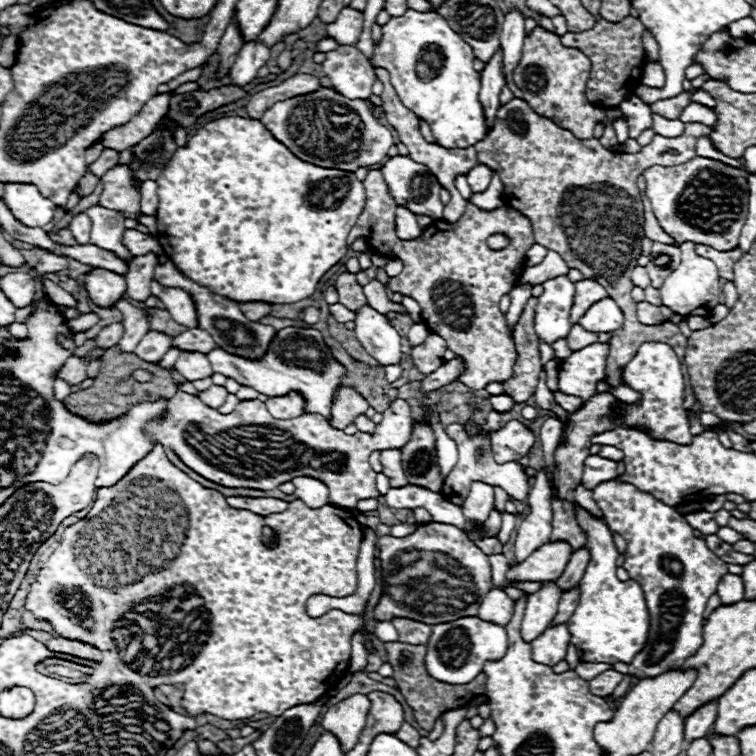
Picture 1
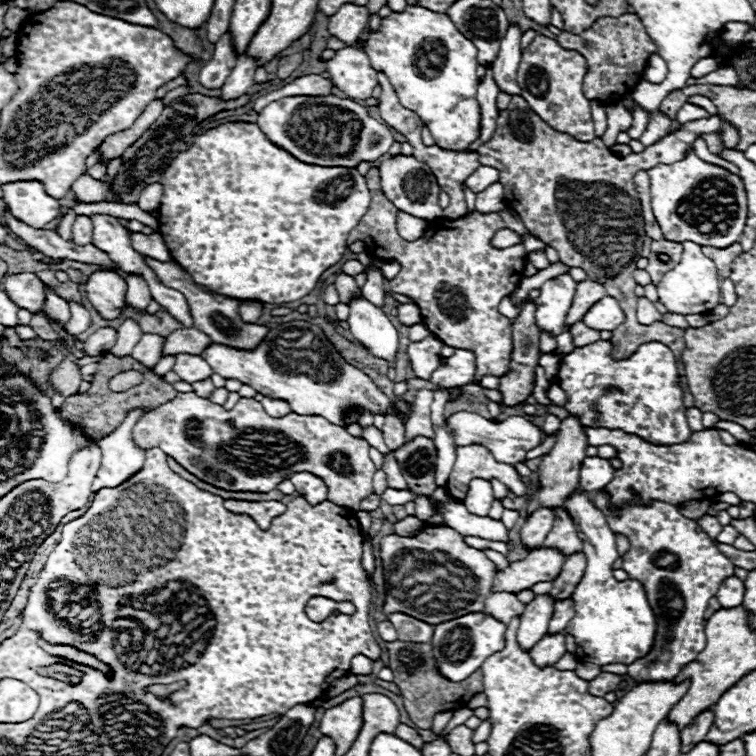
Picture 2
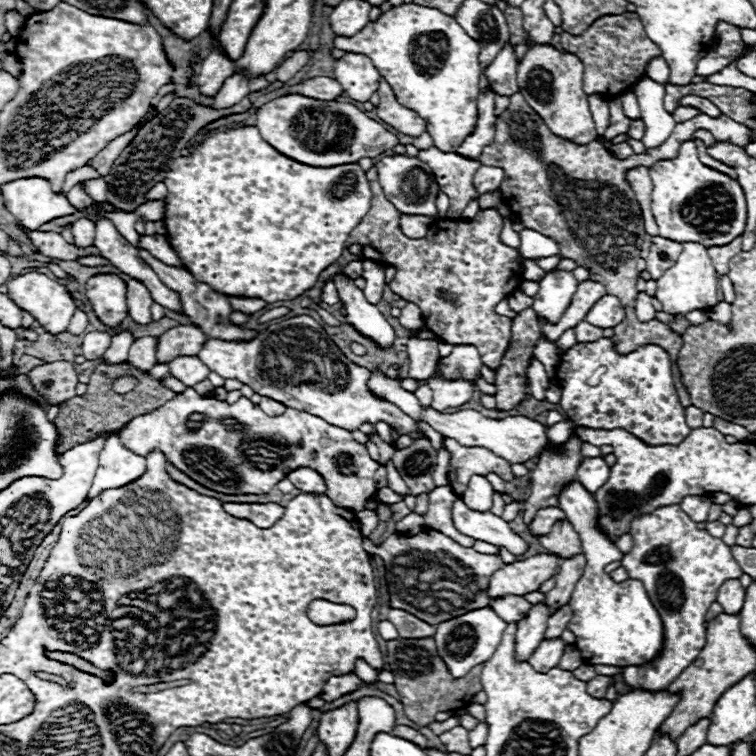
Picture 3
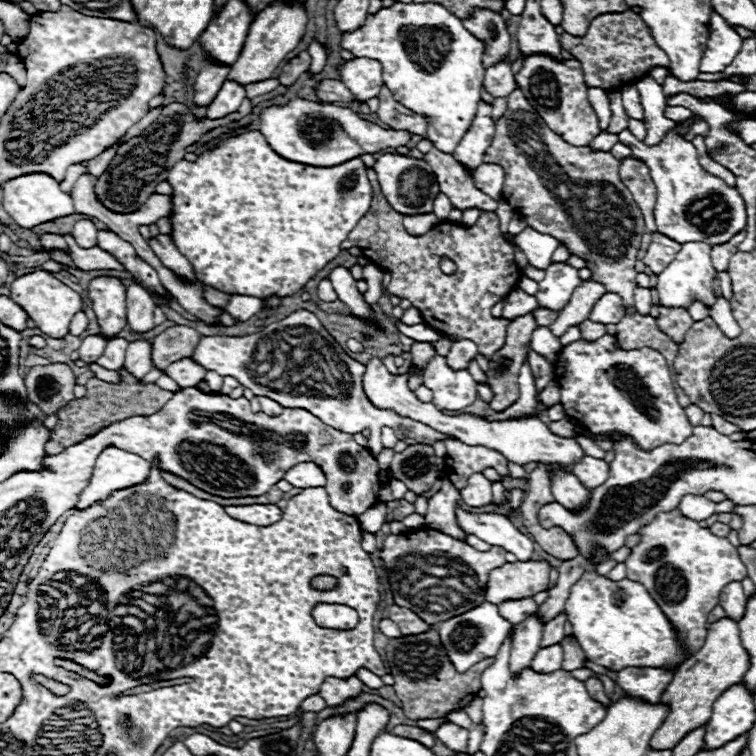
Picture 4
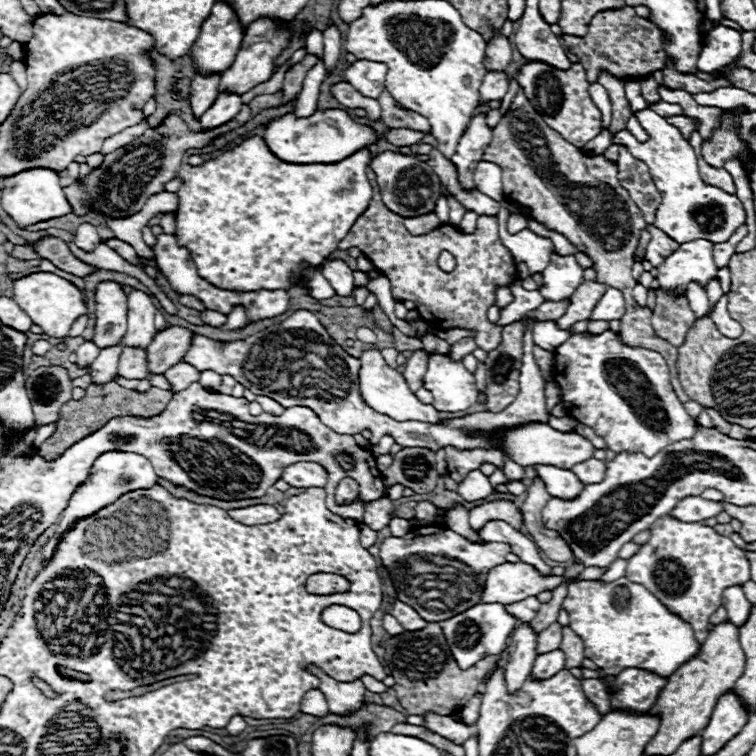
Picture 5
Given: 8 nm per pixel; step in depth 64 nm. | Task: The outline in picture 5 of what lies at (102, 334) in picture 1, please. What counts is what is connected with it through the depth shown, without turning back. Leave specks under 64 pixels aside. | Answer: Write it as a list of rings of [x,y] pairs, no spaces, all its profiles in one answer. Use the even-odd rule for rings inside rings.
[[[86,342],[86,344],[82,344],[78,350],[76,350],[76,366],[78,368],[88,368],[94,360],[96,360],[96,356],[100,354],[100,348],[94,344],[94,342]]]

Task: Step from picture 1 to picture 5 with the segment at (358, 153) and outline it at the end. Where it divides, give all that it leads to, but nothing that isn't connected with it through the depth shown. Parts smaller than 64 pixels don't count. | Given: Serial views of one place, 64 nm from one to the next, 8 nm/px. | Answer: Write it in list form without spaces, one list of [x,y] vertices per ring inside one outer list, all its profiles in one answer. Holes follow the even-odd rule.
[[[316,110],[310,118],[294,118],[292,114],[286,114],[280,120],[274,120],[264,130],[262,138],[266,140],[266,146],[270,146],[270,152],[276,154],[276,158],[282,158],[282,162],[294,162],[294,164],[314,164],[314,162],[338,162],[362,146],[370,146],[376,142],[376,134],[368,126],[356,124],[346,112],[342,110]],[[392,128],[388,134],[388,140],[396,146],[412,146],[418,144],[428,132],[418,132],[418,130],[408,130],[408,128]]]

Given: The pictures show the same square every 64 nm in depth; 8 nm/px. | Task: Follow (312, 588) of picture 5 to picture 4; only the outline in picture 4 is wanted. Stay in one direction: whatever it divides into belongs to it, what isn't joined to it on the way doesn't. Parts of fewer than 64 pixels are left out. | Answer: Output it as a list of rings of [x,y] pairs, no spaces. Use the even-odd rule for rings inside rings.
[[[316,576],[310,580],[310,586],[314,586],[316,590],[330,590],[338,586],[338,580],[334,576]]]

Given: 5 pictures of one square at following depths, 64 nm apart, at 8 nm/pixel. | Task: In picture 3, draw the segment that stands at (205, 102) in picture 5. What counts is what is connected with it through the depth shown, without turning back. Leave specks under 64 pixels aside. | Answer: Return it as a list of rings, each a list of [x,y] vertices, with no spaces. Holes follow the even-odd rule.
[[[212,50],[212,54],[202,64],[200,76],[198,76],[198,88],[202,96],[214,96],[224,80],[234,72],[234,62],[228,60],[220,50]]]

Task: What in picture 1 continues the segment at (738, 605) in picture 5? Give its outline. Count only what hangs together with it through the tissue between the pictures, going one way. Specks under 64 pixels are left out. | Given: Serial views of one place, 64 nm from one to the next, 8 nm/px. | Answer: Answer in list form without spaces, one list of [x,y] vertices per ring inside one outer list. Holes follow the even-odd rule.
[[[726,574],[722,578],[722,582],[718,584],[718,590],[716,594],[720,596],[722,604],[724,606],[730,606],[734,602],[740,602],[744,598],[744,584],[742,584],[742,578],[736,576],[736,574]]]

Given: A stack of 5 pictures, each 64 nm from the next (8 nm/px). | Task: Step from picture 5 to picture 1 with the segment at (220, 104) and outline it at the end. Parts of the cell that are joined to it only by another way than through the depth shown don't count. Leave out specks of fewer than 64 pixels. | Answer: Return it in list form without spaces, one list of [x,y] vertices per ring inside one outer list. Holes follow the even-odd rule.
[[[246,42],[242,50],[238,52],[238,58],[230,70],[230,84],[244,88],[256,78],[258,68],[262,68],[270,58],[270,50],[266,50],[264,44]]]

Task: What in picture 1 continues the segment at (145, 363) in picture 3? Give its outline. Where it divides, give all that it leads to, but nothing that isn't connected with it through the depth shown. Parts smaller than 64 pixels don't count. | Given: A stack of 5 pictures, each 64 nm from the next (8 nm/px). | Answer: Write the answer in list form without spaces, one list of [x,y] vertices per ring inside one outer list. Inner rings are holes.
[[[148,332],[140,344],[134,348],[134,354],[146,362],[160,362],[160,358],[168,352],[172,342],[172,336],[162,334],[162,332]]]

